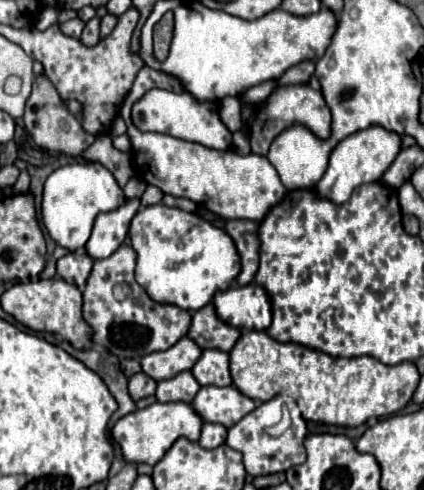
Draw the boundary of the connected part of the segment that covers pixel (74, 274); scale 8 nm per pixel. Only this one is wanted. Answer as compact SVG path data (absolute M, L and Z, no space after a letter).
M76 250L62 256L56 264L58 276L64 278L68 284L76 284L80 290L86 288L86 280L92 272L94 260L86 254L86 250Z

